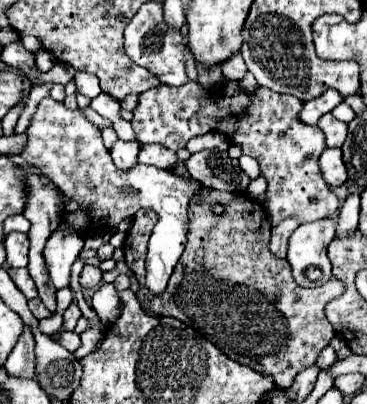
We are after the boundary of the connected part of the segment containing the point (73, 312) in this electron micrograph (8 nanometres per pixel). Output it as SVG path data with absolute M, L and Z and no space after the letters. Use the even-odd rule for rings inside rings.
M72 303L72 305L64 311L64 323L62 323L62 327L58 329L58 333L62 333L62 331L74 331L76 321L78 321L80 317L82 317L82 313L80 313L78 305L76 305L76 303Z

